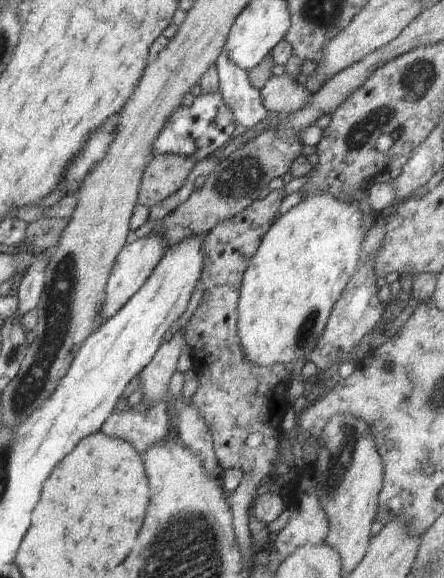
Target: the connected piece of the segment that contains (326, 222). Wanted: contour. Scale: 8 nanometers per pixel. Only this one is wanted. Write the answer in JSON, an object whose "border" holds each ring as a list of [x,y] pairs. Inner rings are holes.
{"border":[[[321,193],[321,195],[313,195],[313,197],[307,197],[295,205],[292,209],[289,209],[285,215],[279,217],[275,223],[270,226],[270,229],[265,233],[261,243],[257,249],[257,253],[247,270],[244,273],[242,280],[240,297],[237,307],[237,333],[239,335],[241,347],[243,347],[243,353],[245,353],[246,359],[249,359],[249,363],[257,365],[257,367],[275,367],[277,365],[294,365],[299,359],[306,359],[309,361],[309,353],[313,353],[313,349],[317,349],[317,341],[321,339],[323,331],[325,331],[325,325],[329,319],[329,315],[337,303],[337,299],[341,296],[343,289],[347,286],[349,279],[355,273],[357,269],[357,263],[359,263],[359,257],[361,256],[361,247],[365,235],[369,232],[369,229],[374,225],[377,217],[372,213],[365,214],[359,210],[357,204],[343,203],[327,193]]]}

